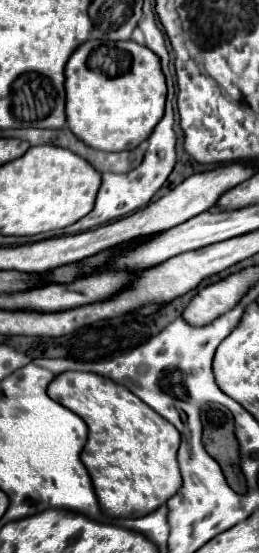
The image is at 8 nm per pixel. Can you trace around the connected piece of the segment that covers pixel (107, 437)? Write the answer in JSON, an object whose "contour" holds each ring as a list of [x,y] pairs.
{"contour":[[[68,371],[54,377],[54,381],[48,385],[48,395],[60,405],[80,415],[88,425],[88,443],[84,445],[80,459],[92,477],[96,497],[104,511],[116,517],[142,517],[164,505],[180,489],[182,477],[176,461],[176,453],[180,447],[178,429],[170,421],[160,417],[154,409],[150,409],[146,403],[142,403],[126,387],[94,373]]]}

